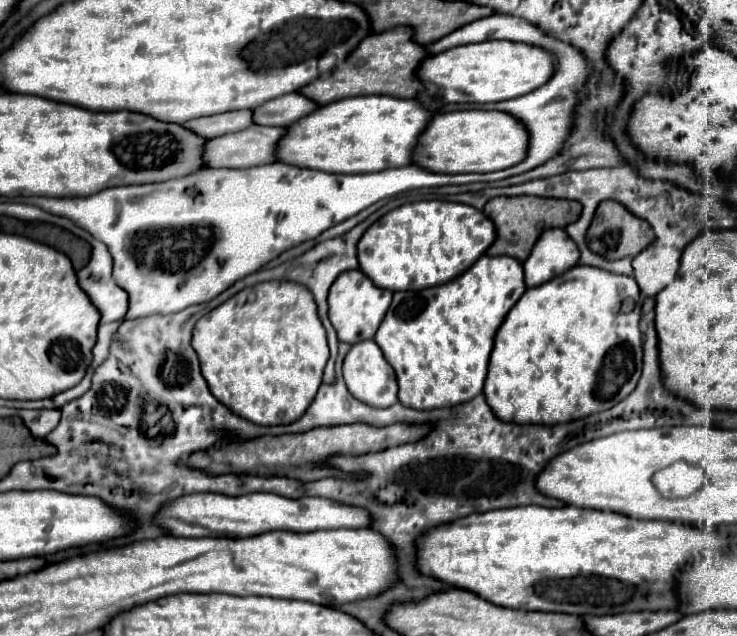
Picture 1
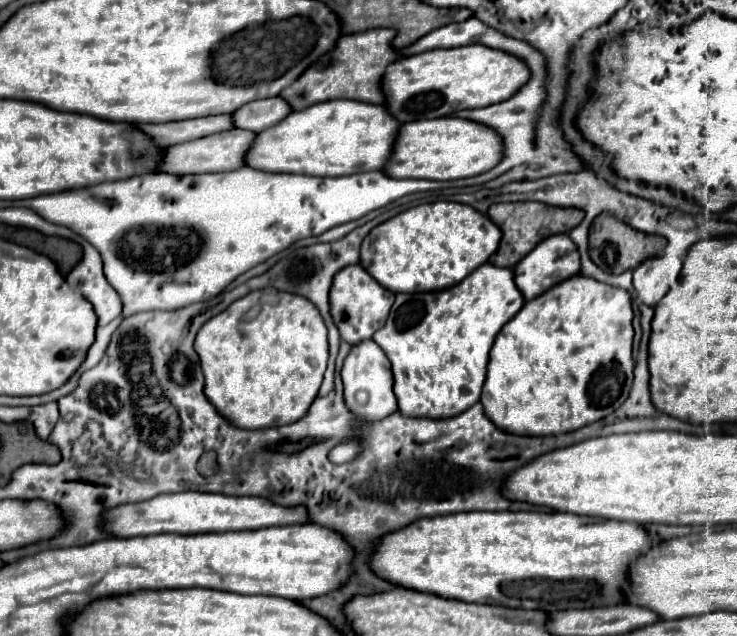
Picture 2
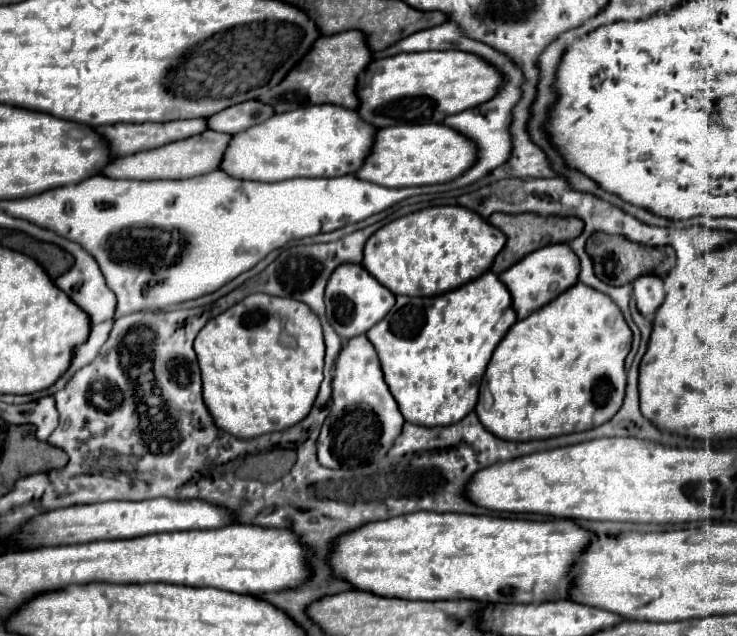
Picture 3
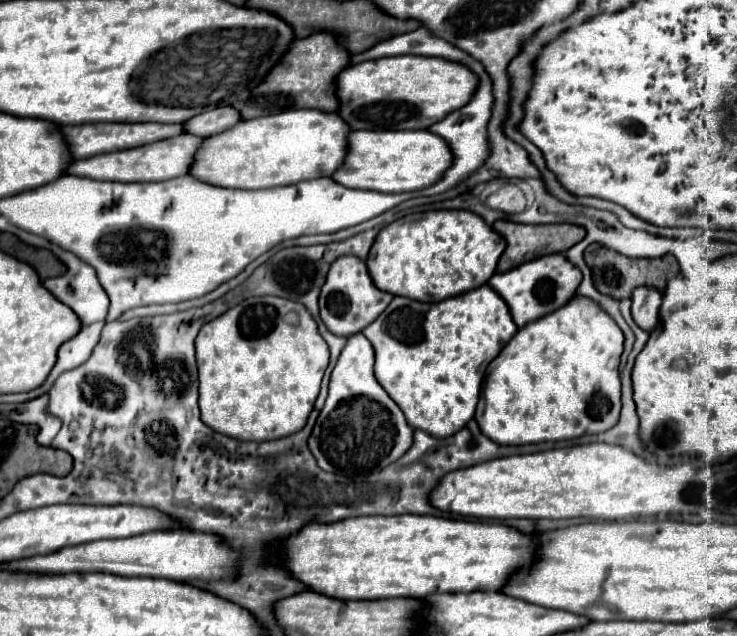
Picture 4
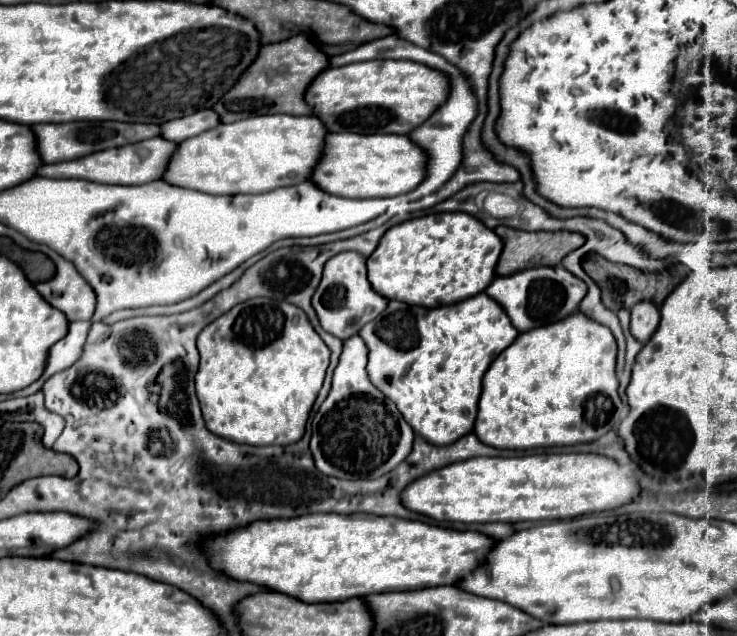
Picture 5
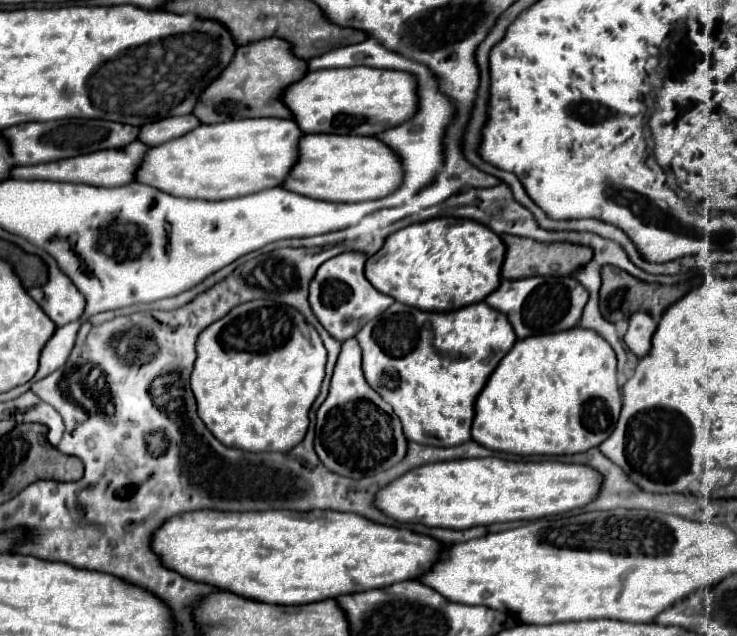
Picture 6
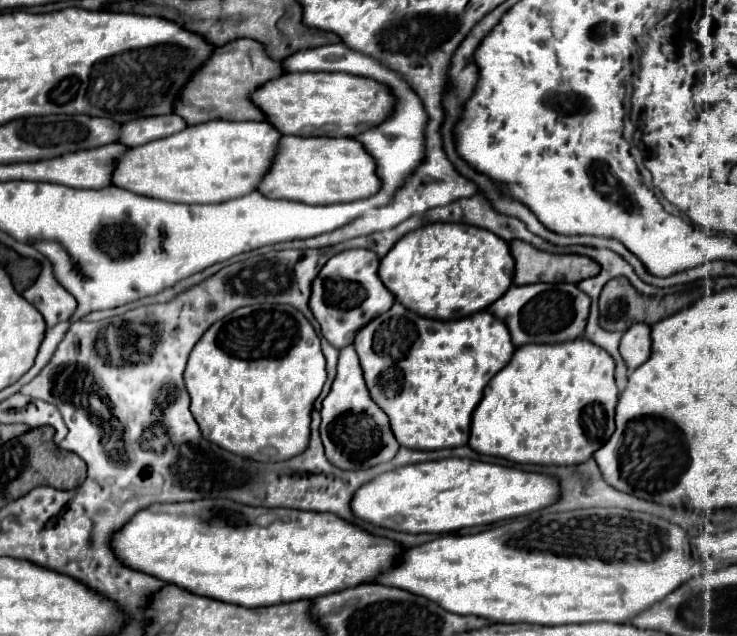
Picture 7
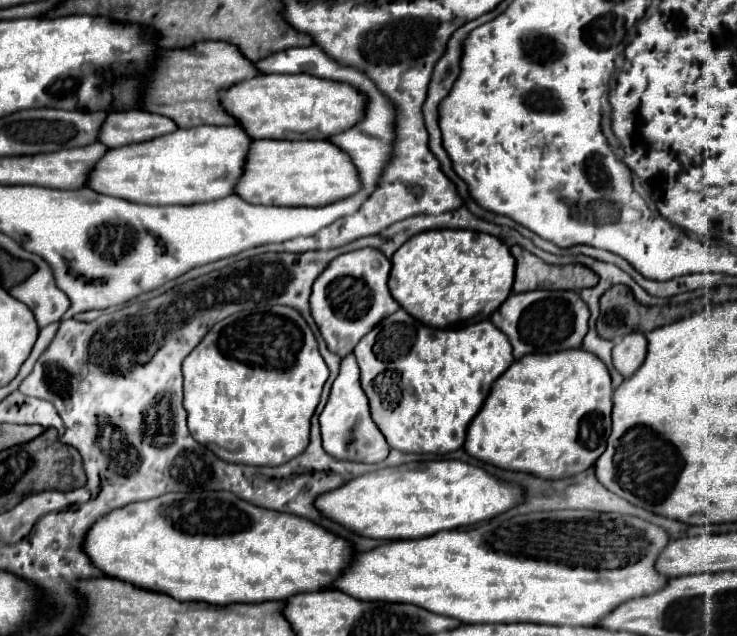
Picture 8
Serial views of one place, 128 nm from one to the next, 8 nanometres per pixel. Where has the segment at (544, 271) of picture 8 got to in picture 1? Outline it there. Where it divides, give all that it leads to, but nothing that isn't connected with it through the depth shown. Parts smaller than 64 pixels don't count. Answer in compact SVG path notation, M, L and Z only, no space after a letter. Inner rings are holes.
M498 196L498 198L492 198L484 206L484 214L496 226L496 240L486 250L486 254L490 254L490 256L506 254L506 256L512 256L512 258L524 262L542 230L564 228L564 226L576 222L580 212L582 212L582 204L576 200L540 198L540 196L514 196L514 198Z

